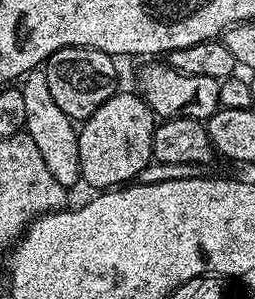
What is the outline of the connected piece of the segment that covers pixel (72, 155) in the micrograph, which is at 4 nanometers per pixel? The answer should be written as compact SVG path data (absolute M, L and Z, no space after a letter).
M33 69L21 82L21 93L26 109L27 122L25 123L26 135L32 138L47 170L51 171L55 180L63 185L66 190L76 187L81 180L81 163L79 162L78 129L74 121L63 112L55 103L55 98L48 89L47 76L44 69Z

